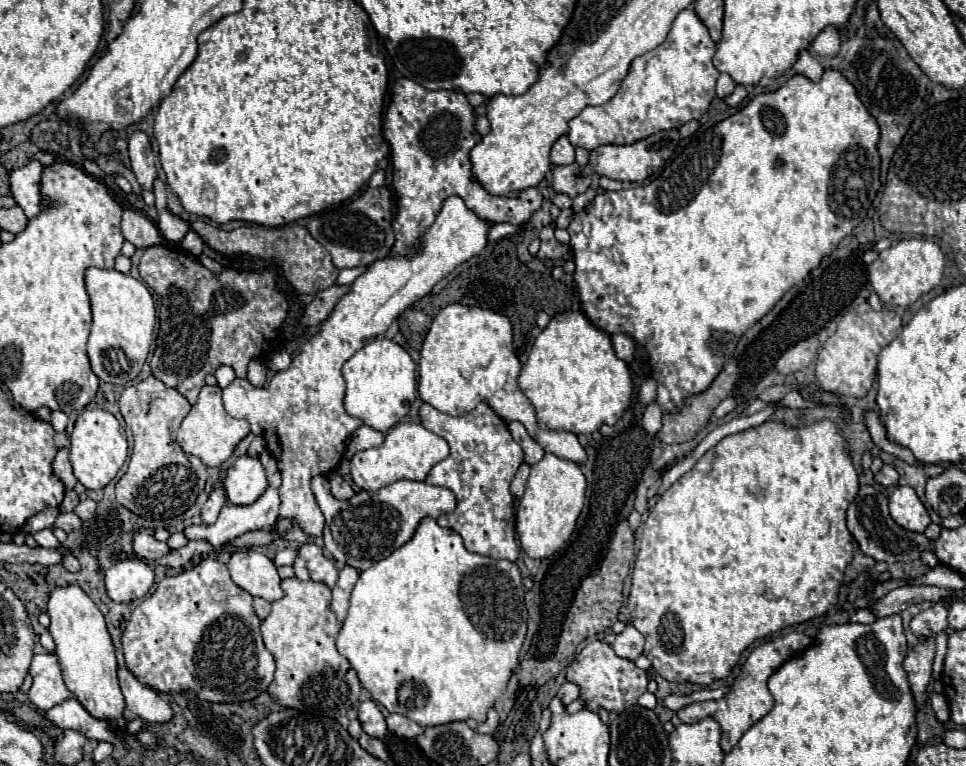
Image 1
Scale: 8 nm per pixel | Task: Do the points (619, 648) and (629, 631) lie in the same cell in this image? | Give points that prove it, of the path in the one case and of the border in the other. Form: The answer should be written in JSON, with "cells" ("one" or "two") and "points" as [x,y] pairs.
{"cells":"one","points":[[617,644]]}

